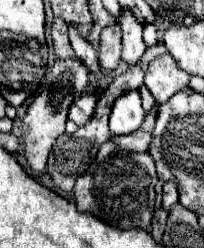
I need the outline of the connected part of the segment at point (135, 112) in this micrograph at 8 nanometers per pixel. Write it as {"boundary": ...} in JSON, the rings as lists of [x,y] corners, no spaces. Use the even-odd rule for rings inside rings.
{"boundary":[[[139,92],[123,94],[115,100],[111,116],[109,116],[109,128],[113,136],[131,134],[135,132],[145,118],[145,112],[141,108],[141,96]]]}

